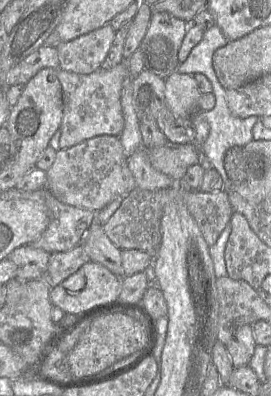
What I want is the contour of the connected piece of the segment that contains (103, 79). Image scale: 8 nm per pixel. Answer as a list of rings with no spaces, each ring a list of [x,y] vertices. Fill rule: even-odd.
[[[123,60],[109,70],[100,67],[90,74],[77,74],[58,69],[57,76],[63,92],[60,149],[67,149],[99,135],[120,136],[124,129],[121,91],[124,79],[131,76],[127,61]]]

